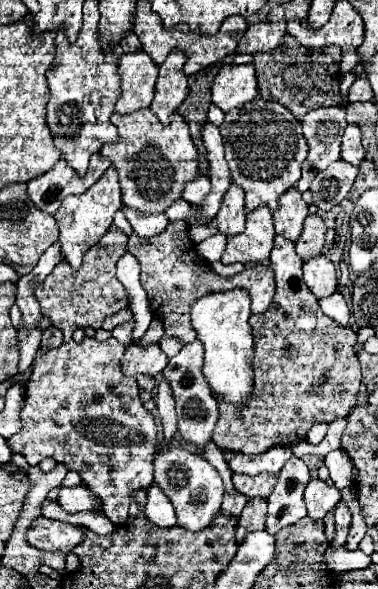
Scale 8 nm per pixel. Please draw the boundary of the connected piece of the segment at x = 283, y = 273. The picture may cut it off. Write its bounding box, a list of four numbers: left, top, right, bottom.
[214,236,362,454]

